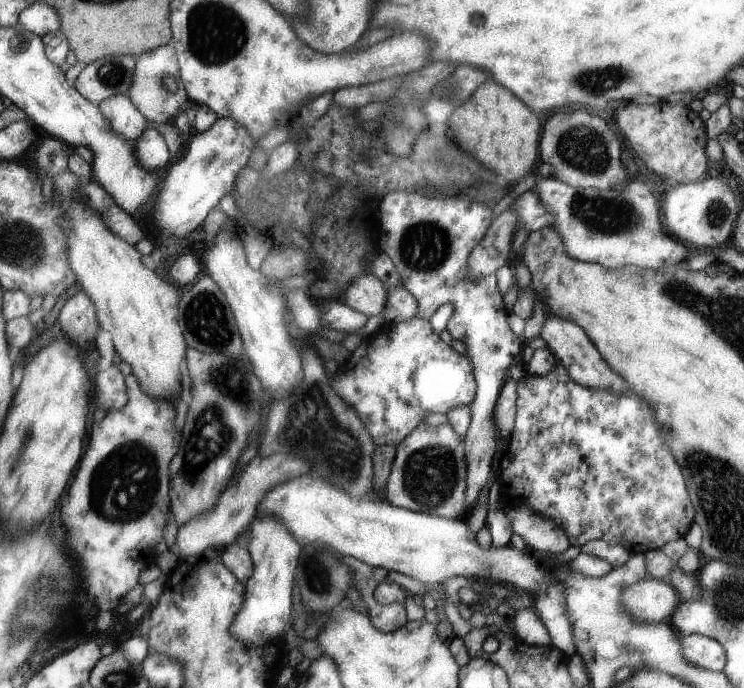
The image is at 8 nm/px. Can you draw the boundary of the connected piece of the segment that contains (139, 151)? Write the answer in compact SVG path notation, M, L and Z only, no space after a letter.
M146 128L139 140L134 142L134 146L140 166L148 172L162 172L168 160L172 158L168 144L159 129Z

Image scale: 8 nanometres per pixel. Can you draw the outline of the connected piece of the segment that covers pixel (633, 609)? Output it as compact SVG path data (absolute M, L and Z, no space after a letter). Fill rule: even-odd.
M650 576L623 590L623 605L634 618L662 622L672 616L680 603L675 587L668 580Z

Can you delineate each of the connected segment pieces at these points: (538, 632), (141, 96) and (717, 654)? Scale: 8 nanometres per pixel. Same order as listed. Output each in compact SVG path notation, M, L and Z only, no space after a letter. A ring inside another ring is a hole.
M518 611L510 624L518 640L534 646L552 646L550 635L536 612Z
M172 44L158 47L156 50L149 50L138 56L135 64L134 84L126 94L149 121L171 122L171 119L174 119L179 112L181 104L189 101L186 88L179 74L180 65ZM166 75L172 75L177 80L179 85L176 92L172 93L163 85L163 78Z
M698 633L680 634L683 655L694 666L710 671L722 671L727 663L724 647L716 640Z

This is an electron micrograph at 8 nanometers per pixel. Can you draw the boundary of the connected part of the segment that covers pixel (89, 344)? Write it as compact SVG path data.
M81 291L70 298L60 312L60 324L66 334L82 348L96 348L96 334L99 328L98 311L95 303Z

